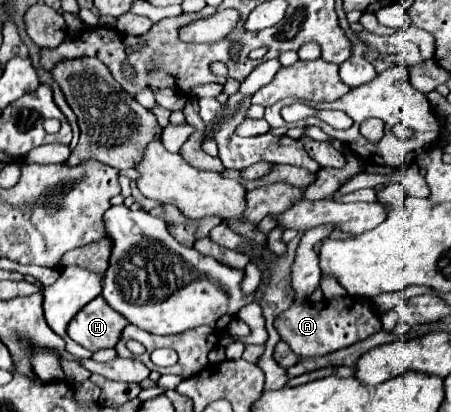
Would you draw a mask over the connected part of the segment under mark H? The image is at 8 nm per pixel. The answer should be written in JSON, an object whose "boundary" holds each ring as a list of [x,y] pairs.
{"boundary":[[[97,296],[69,322],[67,336],[83,348],[97,352],[101,348],[113,348],[127,324],[125,316],[117,314],[101,296]]]}

